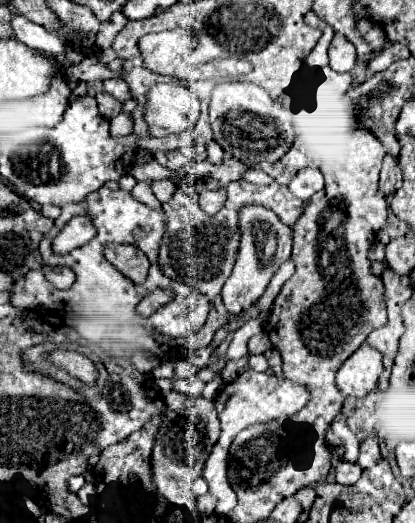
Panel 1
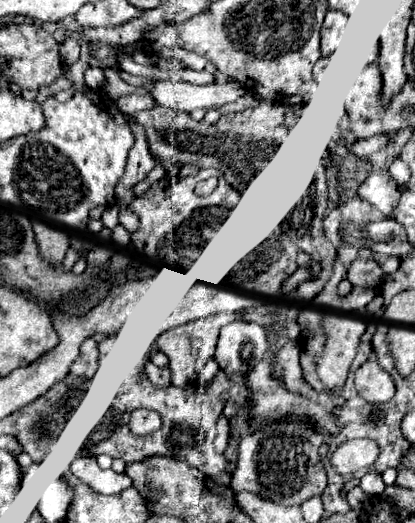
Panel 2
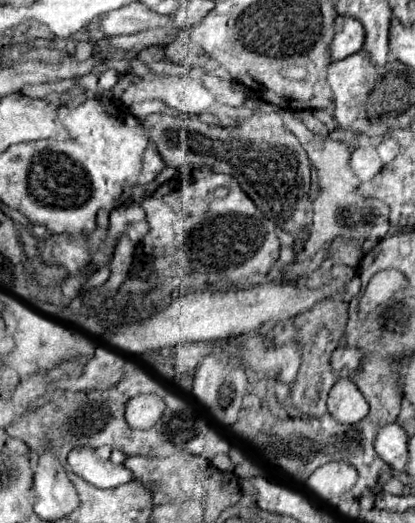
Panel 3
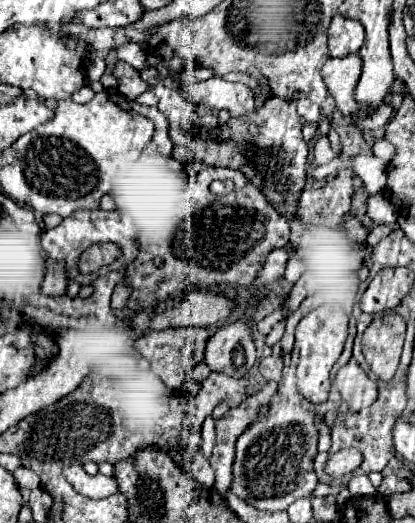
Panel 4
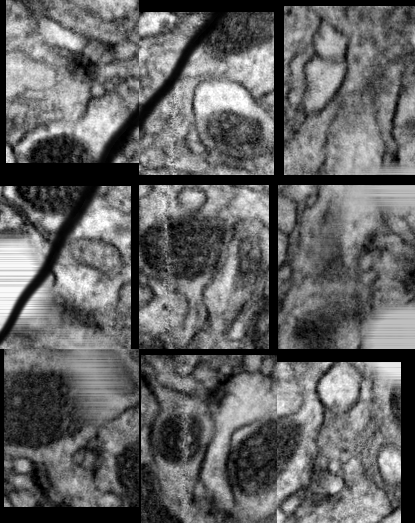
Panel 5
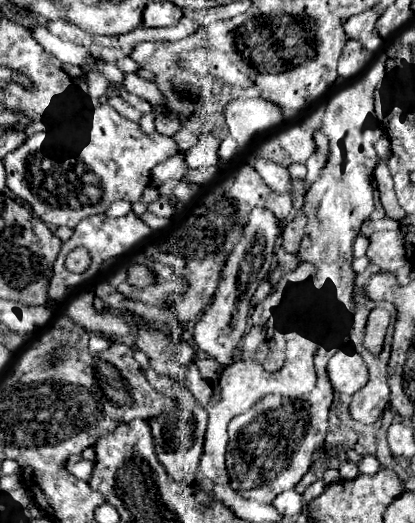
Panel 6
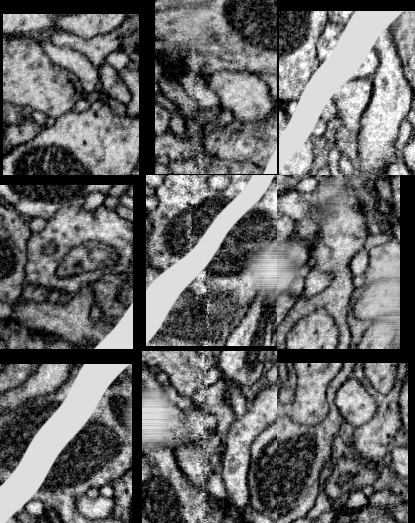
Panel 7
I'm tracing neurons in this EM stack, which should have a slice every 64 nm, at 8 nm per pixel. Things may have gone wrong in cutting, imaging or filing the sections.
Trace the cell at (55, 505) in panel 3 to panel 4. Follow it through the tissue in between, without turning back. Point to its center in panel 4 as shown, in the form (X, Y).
(40, 502)

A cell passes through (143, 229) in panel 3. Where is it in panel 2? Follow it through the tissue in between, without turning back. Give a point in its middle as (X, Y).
(127, 218)

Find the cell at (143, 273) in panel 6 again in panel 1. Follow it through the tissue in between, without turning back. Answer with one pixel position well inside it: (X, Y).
(154, 301)

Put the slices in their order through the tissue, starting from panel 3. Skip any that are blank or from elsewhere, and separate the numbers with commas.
3, 2, 4, 7, 6, 5, 1

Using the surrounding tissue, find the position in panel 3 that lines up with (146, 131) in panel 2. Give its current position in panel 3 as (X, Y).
(157, 133)

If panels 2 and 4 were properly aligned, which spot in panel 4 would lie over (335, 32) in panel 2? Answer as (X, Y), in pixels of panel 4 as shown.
(347, 34)

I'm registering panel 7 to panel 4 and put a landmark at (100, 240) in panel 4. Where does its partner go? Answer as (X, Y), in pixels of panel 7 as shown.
(86, 244)

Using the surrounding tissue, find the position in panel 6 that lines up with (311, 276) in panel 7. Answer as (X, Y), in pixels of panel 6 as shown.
(309, 260)

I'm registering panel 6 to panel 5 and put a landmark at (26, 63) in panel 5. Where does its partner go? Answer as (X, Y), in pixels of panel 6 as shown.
(13, 71)

